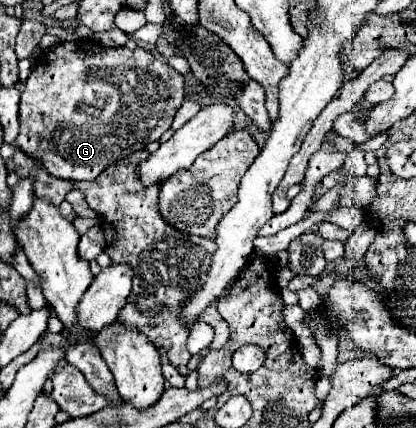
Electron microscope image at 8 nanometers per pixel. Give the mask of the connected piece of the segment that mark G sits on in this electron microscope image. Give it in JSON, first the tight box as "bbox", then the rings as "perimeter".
{"bbox":[16,39,184,181],"perimeter":[[[76,39],[76,41],[70,41],[70,43],[58,43],[56,47],[44,51],[38,59],[36,59],[36,65],[34,65],[34,71],[32,75],[28,77],[28,81],[24,83],[24,89],[22,89],[22,97],[20,97],[20,133],[18,133],[18,139],[16,139],[16,145],[32,155],[34,159],[38,159],[44,169],[54,175],[54,177],[60,177],[60,179],[70,179],[70,181],[92,181],[96,179],[108,165],[112,163],[118,163],[120,159],[126,159],[128,155],[132,155],[134,151],[140,151],[144,149],[150,141],[156,141],[162,137],[162,133],[172,125],[172,119],[178,111],[178,107],[182,105],[184,101],[184,79],[178,71],[174,71],[172,67],[166,65],[166,61],[162,61],[160,57],[156,57],[152,51],[146,51],[146,49],[136,49],[136,51],[130,51],[128,47],[98,47],[98,43],[94,43],[92,39]]]}

